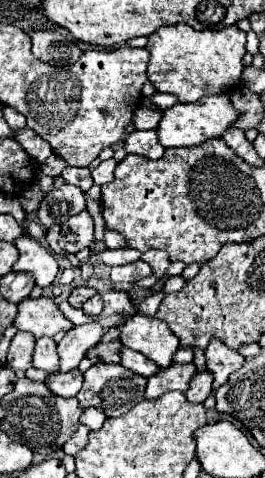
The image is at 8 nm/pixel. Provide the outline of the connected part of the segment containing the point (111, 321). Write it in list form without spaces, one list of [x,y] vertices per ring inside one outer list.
[[[109,316],[91,324],[83,324],[83,326],[75,326],[71,332],[67,332],[63,336],[63,340],[57,344],[57,352],[59,352],[59,368],[53,374],[61,374],[61,372],[69,372],[73,368],[79,366],[79,362],[85,358],[87,350],[93,348],[101,336],[111,328],[117,326],[119,316]]]

